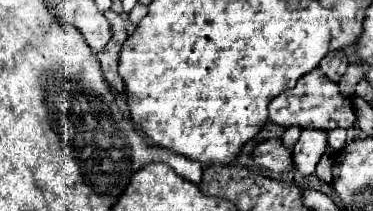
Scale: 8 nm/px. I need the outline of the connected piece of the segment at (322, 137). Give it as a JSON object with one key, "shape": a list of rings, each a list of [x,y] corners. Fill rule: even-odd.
{"shape":[[[304,129],[292,149],[292,165],[302,175],[312,175],[318,159],[326,149],[326,131]]]}

